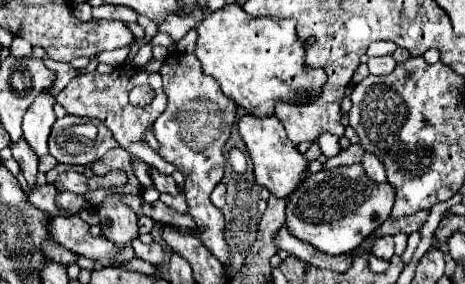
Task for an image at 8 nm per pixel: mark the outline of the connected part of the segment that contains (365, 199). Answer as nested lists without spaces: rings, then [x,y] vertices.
[[[362,164],[338,166],[310,174],[292,194],[286,208],[286,224],[292,236],[304,240],[324,254],[336,256],[356,250],[390,214],[394,190],[390,184],[372,182]]]

